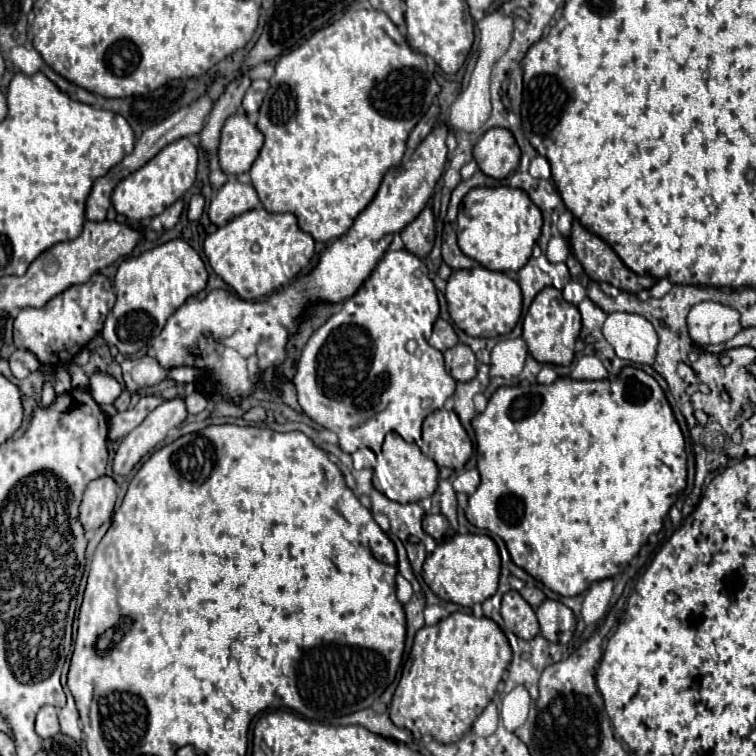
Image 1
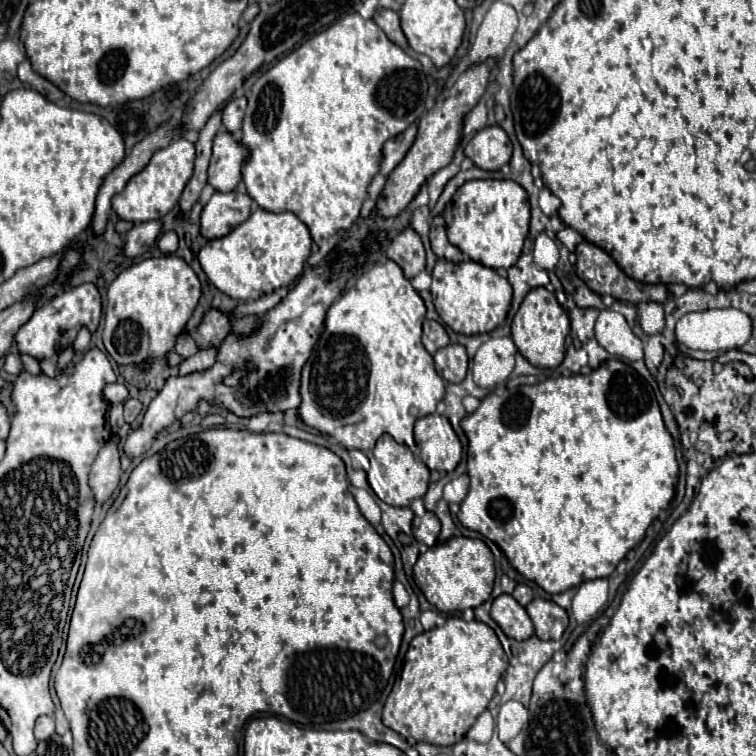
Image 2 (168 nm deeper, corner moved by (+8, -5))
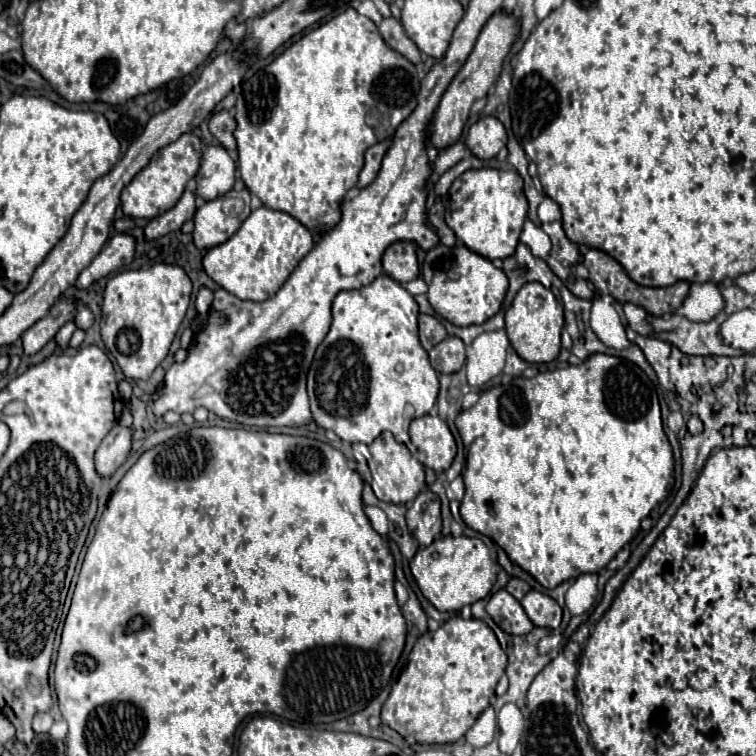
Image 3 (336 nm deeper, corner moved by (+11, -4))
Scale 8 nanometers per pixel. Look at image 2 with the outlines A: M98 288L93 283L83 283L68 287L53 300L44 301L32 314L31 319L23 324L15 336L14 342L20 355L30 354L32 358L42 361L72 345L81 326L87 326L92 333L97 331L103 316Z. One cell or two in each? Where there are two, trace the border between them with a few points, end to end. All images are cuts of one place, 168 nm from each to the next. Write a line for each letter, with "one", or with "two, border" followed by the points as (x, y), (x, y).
A: one

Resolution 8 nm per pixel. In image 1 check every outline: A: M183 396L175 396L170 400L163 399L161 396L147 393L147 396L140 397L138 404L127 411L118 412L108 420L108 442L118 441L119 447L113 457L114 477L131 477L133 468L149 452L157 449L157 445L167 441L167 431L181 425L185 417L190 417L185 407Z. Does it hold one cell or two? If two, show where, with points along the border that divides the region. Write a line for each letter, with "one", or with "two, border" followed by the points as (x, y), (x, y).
A: two, border (166, 401), (159, 404), (118, 442)

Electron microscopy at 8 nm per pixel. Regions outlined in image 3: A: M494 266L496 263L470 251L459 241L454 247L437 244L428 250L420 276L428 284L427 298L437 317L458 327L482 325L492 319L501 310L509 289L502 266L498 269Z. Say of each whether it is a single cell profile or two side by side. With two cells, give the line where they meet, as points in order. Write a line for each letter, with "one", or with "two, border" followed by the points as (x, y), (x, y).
A: one

